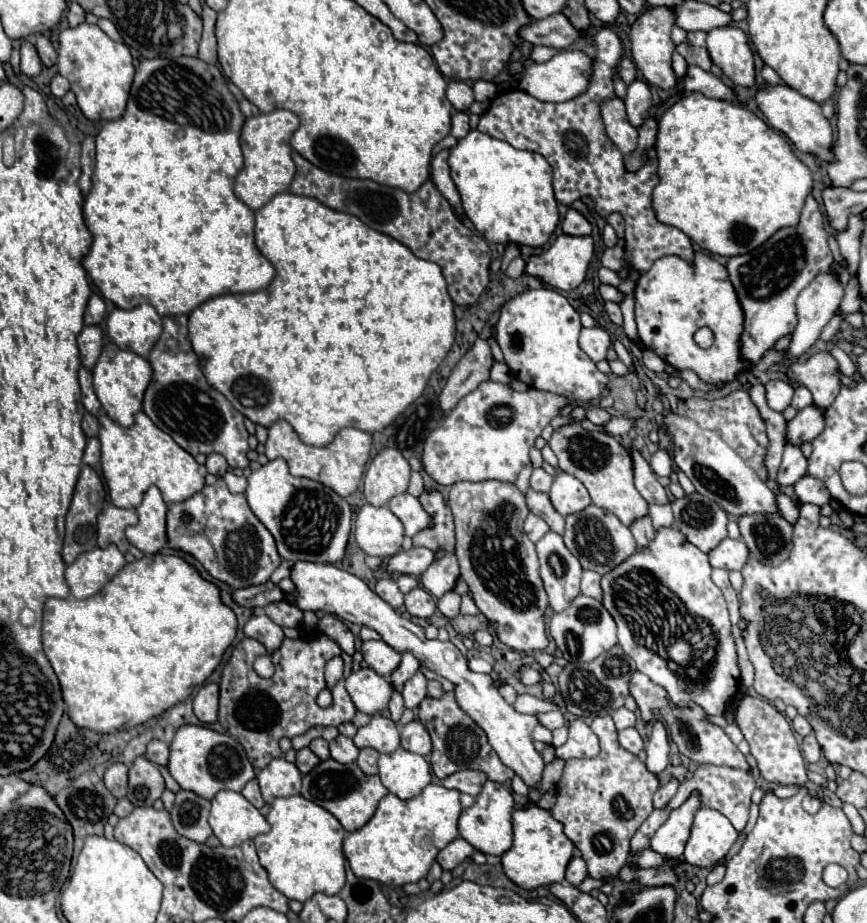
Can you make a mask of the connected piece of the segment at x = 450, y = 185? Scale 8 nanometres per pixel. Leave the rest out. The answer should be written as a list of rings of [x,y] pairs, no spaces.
[[[442,149],[434,159],[432,159],[432,181],[438,187],[438,191],[450,201],[450,205],[456,209],[458,215],[462,215],[460,207],[460,195],[456,191],[456,185],[450,177],[450,167],[448,167],[448,153],[450,149]]]

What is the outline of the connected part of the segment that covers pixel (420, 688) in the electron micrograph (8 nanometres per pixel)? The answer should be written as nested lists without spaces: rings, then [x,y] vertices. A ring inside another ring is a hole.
[[[416,671],[412,675],[412,679],[408,679],[408,683],[404,683],[404,689],[402,689],[404,707],[416,711],[426,695],[428,695],[426,693],[426,677],[420,671]]]

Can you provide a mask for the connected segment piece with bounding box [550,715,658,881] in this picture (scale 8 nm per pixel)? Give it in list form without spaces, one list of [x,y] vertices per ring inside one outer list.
[[[594,717],[592,731],[600,739],[600,753],[594,759],[568,759],[558,783],[556,805],[550,811],[564,825],[564,835],[576,845],[594,879],[612,881],[620,867],[630,859],[630,839],[644,819],[652,813],[652,795],[658,777],[632,753],[624,751],[616,739],[612,717]]]

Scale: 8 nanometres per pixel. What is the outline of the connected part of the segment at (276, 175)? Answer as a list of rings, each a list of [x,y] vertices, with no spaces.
[[[276,109],[276,111],[260,113],[256,117],[246,119],[246,123],[242,127],[242,135],[240,135],[244,167],[234,181],[234,193],[250,209],[254,209],[254,211],[260,209],[274,195],[288,189],[288,185],[296,173],[296,165],[290,157],[290,153],[292,153],[290,137],[296,131],[298,123],[300,123],[298,117],[286,109]]]

